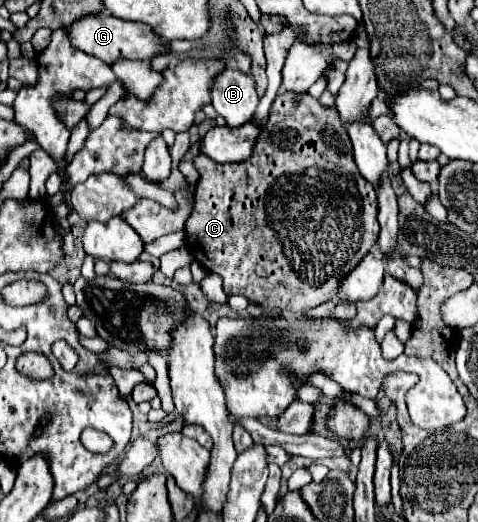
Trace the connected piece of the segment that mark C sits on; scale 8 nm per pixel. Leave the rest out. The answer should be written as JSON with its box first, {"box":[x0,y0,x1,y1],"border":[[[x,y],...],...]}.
{"box":[186,93,380,315],"border":[[[282,93],[274,99],[274,105],[270,109],[270,117],[272,123],[266,123],[262,127],[260,139],[254,147],[254,153],[248,161],[244,163],[232,163],[232,165],[220,165],[216,161],[212,161],[206,155],[198,155],[194,159],[194,167],[200,173],[200,179],[196,183],[196,195],[194,195],[194,213],[188,217],[186,221],[186,247],[192,253],[192,257],[206,269],[212,273],[218,273],[224,281],[224,291],[226,295],[244,295],[250,301],[262,303],[264,307],[278,307],[282,315],[292,315],[296,311],[306,311],[312,307],[322,305],[328,299],[334,299],[338,295],[340,289],[340,281],[364,259],[366,253],[372,251],[372,247],[378,241],[378,233],[380,233],[380,225],[378,225],[378,203],[376,203],[376,193],[374,193],[374,185],[368,183],[354,159],[352,159],[352,143],[348,143],[348,133],[342,127],[342,121],[338,117],[336,109],[324,107],[318,103],[318,99],[310,97],[308,93]]]}

